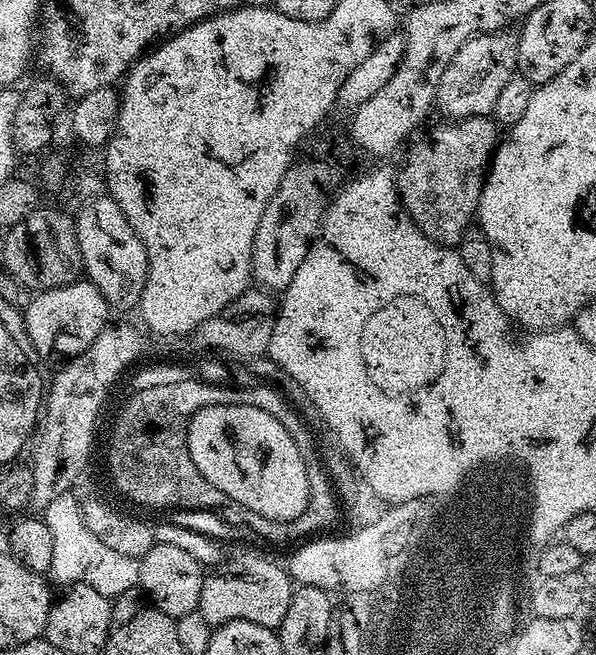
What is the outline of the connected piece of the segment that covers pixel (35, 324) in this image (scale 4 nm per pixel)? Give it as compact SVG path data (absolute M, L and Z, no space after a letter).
M86 278L78 279L66 286L37 291L30 306L23 309L23 314L26 334L32 343L33 353L41 361L67 362L74 359L78 354L85 352L110 324L110 309L106 298L102 298L98 286L94 286Z

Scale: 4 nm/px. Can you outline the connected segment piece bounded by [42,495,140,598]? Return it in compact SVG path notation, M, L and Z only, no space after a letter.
M71 495L59 496L50 502L50 506L42 509L42 518L46 526L50 526L50 535L54 537L54 554L50 557L47 575L53 581L71 586L85 584L94 586L98 594L115 598L133 591L140 582L140 562L134 558L126 558L126 554L118 554L104 545L100 539L90 531L84 521L83 507L72 508Z

